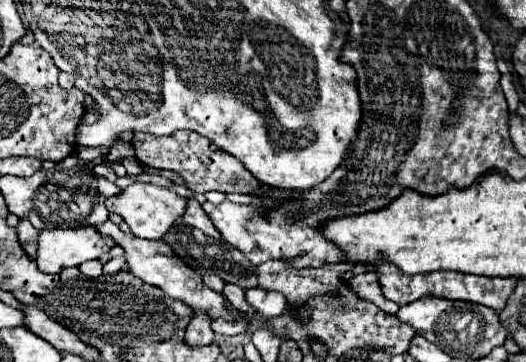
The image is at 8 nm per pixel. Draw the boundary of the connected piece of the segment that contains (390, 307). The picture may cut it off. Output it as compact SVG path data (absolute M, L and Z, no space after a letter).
M367 270L367 272L363 272L363 274L353 276L353 278L349 280L349 284L351 284L351 288L355 290L355 294L357 294L359 298L371 300L371 302L377 304L383 312L395 314L395 312L399 310L399 306L397 306L393 300L389 300L389 298L383 296L375 270Z

